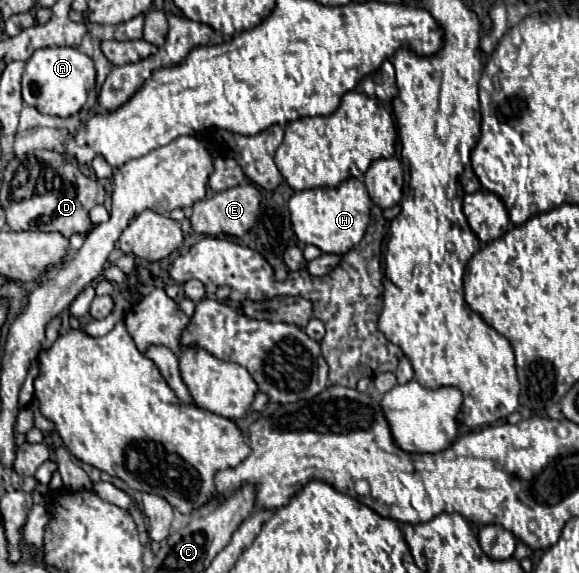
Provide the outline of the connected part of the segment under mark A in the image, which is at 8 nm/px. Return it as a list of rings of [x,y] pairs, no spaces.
[[[39,48],[25,62],[23,72],[23,100],[29,106],[35,106],[41,114],[51,116],[73,116],[77,114],[85,102],[87,92],[95,86],[95,66],[93,60],[77,48]]]

